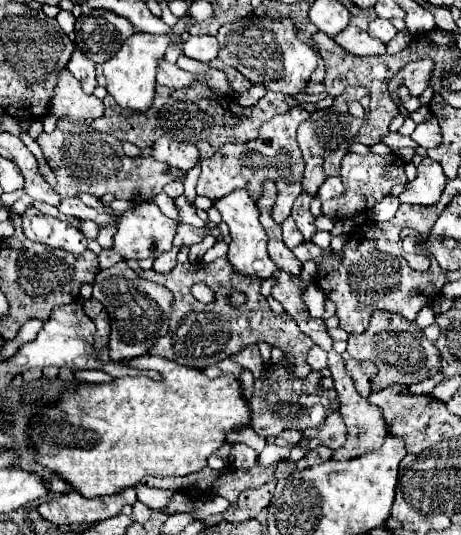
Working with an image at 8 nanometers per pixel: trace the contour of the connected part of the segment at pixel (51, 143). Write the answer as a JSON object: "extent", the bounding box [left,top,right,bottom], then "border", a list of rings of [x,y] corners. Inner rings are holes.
{"extent":[37,120,181,200],"border":[[[59,120],[57,128],[51,134],[43,132],[37,138],[37,142],[39,142],[49,166],[53,168],[53,172],[57,176],[55,190],[63,198],[71,198],[79,192],[87,192],[95,198],[113,194],[117,198],[129,200],[133,196],[135,188],[141,192],[143,198],[153,198],[165,188],[165,184],[179,180],[179,176],[181,176],[181,170],[171,168],[163,162],[157,162],[151,156],[149,158],[125,156],[125,152],[121,148],[121,140],[117,140],[115,136],[103,134],[103,132],[93,132],[93,128],[87,122]],[[63,148],[65,148],[65,156],[63,156]]]}

